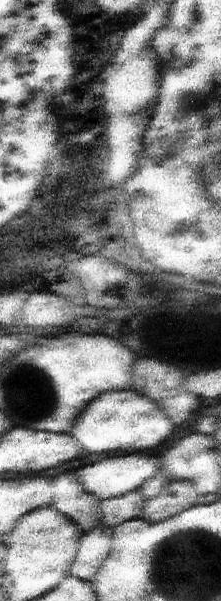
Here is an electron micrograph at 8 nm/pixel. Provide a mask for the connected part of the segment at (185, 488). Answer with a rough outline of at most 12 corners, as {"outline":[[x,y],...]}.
{"outline":[[172,481],[143,503],[159,523],[195,506],[193,483]]}

